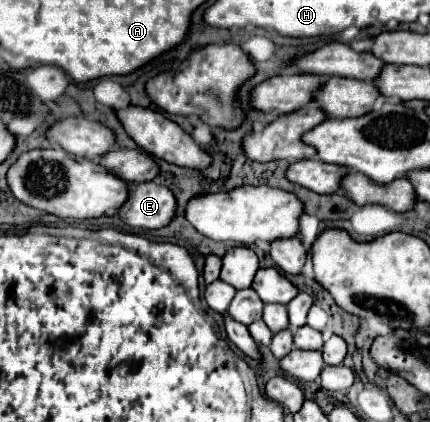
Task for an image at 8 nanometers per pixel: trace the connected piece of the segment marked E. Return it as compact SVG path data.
M142 182L142 184L128 184L130 196L128 202L120 208L120 218L132 228L146 228L146 230L160 230L168 226L176 214L176 198L166 186L158 186L156 182Z

